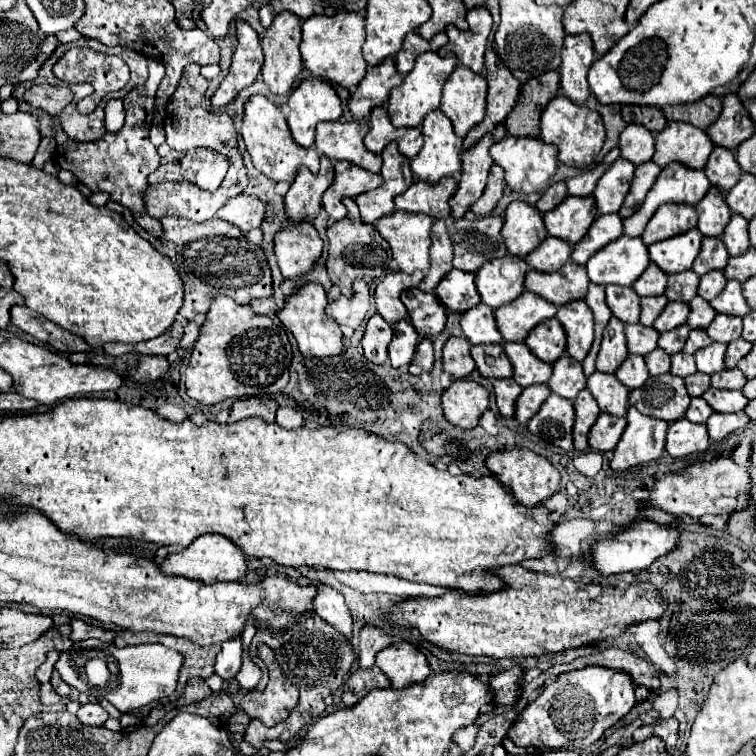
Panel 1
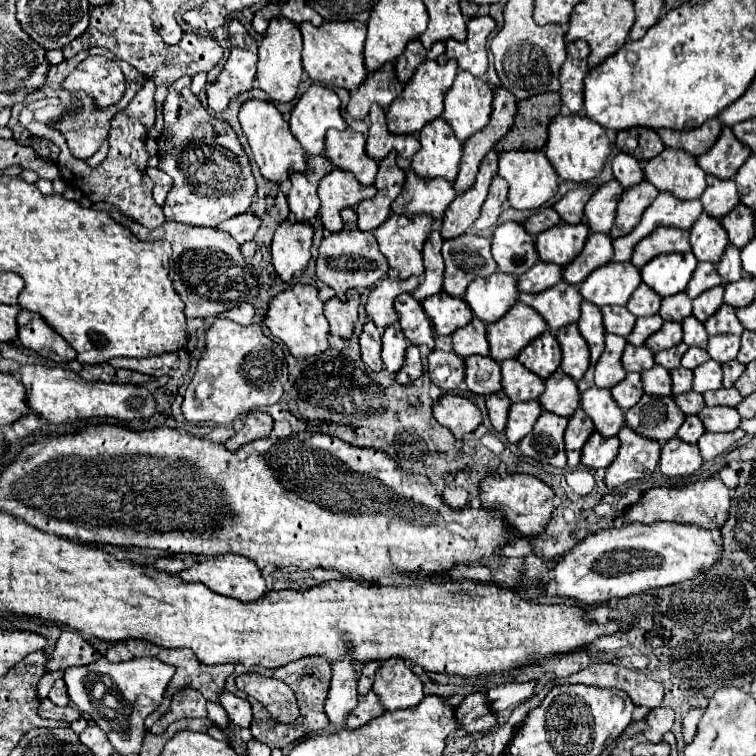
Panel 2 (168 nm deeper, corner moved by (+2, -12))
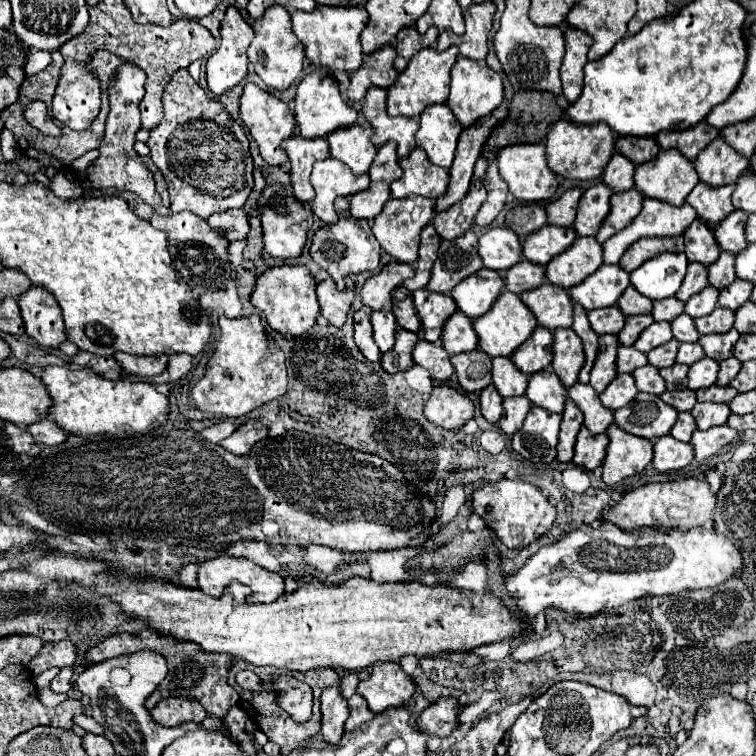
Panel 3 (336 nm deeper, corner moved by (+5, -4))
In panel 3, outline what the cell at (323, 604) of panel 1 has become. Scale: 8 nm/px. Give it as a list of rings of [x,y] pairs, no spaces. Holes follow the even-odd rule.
[[[341,682],[325,688],[321,694],[321,736],[329,744],[337,744],[343,734],[345,720],[349,718],[349,702],[341,694]]]

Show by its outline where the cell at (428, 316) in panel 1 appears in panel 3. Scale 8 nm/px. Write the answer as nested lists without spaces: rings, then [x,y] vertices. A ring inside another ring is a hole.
[[[399,286],[393,292],[393,314],[395,314],[401,328],[411,330],[411,332],[419,332],[421,322],[419,322],[415,304],[413,304],[413,296],[405,286]]]

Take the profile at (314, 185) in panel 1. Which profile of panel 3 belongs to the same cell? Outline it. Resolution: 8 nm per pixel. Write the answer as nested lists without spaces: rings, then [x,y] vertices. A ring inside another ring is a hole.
[[[295,134],[291,136],[291,140],[283,142],[283,150],[287,152],[291,162],[293,196],[299,202],[313,202],[315,190],[309,182],[309,174],[317,160],[325,160],[331,156],[327,140],[303,140],[299,134]]]

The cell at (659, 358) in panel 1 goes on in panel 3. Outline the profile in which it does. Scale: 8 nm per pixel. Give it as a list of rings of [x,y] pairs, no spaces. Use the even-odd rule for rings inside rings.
[[[645,364],[641,368],[637,368],[633,372],[633,378],[635,378],[635,384],[639,388],[639,392],[649,392],[649,394],[663,394],[667,390],[667,384],[663,380],[663,376],[659,374],[659,368],[651,366],[651,364]]]

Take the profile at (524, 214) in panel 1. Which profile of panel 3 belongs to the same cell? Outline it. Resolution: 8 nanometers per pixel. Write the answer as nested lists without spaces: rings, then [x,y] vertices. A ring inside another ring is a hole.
[[[489,228],[479,238],[479,254],[483,258],[483,264],[491,270],[509,270],[523,258],[523,246],[519,236],[507,228]]]

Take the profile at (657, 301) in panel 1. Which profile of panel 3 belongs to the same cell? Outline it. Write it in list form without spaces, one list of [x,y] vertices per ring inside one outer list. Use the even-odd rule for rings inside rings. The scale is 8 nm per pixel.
[[[639,314],[639,316],[627,316],[625,328],[619,332],[619,342],[625,346],[633,346],[633,342],[639,338],[639,334],[653,324],[651,314]]]

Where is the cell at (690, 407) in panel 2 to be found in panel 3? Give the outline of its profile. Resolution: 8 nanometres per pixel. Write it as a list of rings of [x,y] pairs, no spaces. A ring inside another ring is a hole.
[[[685,388],[685,390],[667,390],[661,394],[661,400],[665,400],[669,406],[673,406],[675,410],[679,412],[685,412],[685,410],[691,410],[695,406],[695,392]]]

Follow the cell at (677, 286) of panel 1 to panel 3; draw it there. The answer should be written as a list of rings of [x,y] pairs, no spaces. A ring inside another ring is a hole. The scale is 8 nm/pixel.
[[[671,296],[671,298],[663,298],[663,300],[655,300],[651,314],[657,322],[661,322],[661,320],[671,322],[675,316],[683,314],[683,310],[685,310],[685,304],[681,300],[675,300],[675,296]]]

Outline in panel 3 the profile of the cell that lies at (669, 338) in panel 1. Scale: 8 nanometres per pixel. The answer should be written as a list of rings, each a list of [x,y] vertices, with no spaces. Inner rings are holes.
[[[673,338],[669,340],[667,344],[659,346],[659,348],[653,348],[647,358],[649,358],[649,364],[657,366],[657,368],[665,368],[665,366],[671,366],[675,364],[675,356],[677,356],[677,348],[679,348],[679,342]]]

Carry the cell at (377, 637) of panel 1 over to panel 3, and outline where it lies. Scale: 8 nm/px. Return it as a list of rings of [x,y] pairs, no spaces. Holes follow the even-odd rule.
[[[351,672],[351,674],[343,676],[343,680],[341,680],[341,690],[343,690],[343,696],[345,696],[345,698],[351,698],[351,696],[357,692],[357,684],[359,684],[357,672]]]

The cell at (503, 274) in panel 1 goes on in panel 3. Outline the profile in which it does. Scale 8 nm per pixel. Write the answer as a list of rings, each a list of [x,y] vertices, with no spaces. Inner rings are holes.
[[[481,268],[477,274],[461,280],[451,290],[451,296],[457,304],[457,308],[475,320],[491,310],[493,302],[499,298],[499,294],[503,290],[503,286],[505,286],[505,282],[497,270]]]

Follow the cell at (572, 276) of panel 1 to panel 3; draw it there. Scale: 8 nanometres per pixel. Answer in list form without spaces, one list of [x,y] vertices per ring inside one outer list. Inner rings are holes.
[[[551,282],[521,294],[525,306],[535,314],[537,322],[549,330],[569,328],[573,320],[573,300],[565,288]]]

